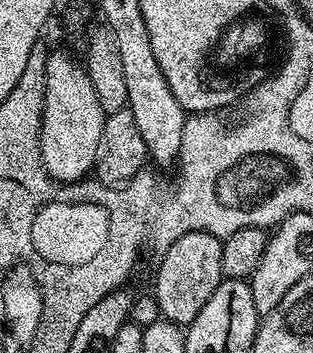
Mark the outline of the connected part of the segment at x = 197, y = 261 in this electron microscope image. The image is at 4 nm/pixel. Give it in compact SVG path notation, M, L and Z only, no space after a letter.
M192 232L183 234L169 248L164 249L161 265L157 268L157 289L155 295L159 302L159 310L164 319L175 322L182 326L188 326L199 314L203 306L207 306L207 298L215 294L215 290L220 286L223 279L221 274L221 242L222 237L212 236L206 232Z

